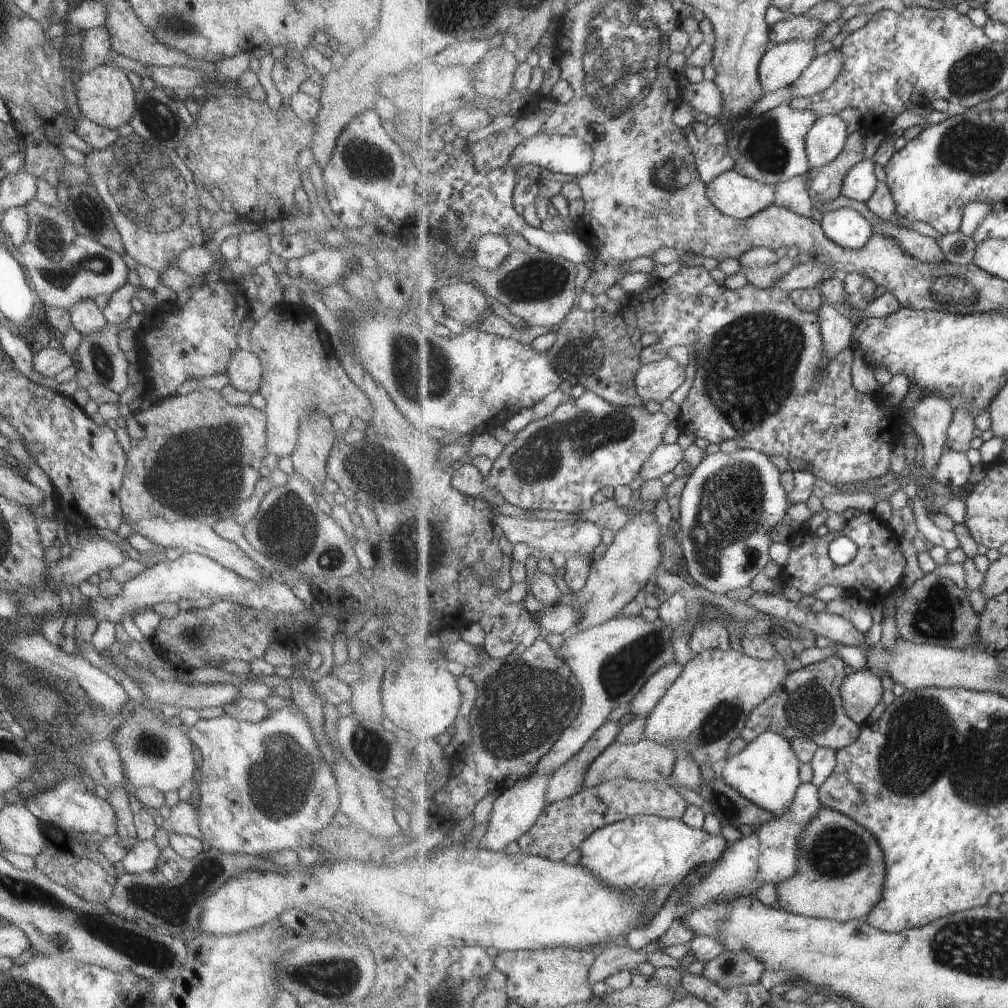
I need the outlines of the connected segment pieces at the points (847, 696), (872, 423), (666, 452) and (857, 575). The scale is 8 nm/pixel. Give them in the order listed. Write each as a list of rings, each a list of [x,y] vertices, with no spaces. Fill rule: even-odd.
[[[855,671],[842,684],[842,699],[846,713],[860,725],[883,698],[883,680],[873,671]]]
[[[691,265],[687,269],[683,269],[682,271],[679,271],[675,275],[671,276],[669,279],[661,280],[656,278],[655,282],[649,284],[647,288],[644,288],[640,293],[627,293],[627,299],[622,304],[619,303],[620,307],[618,308],[618,311],[615,313],[618,317],[621,317],[628,326],[629,330],[632,329],[629,327],[632,320],[634,321],[634,324],[640,329],[641,334],[644,332],[655,332],[655,334],[658,335],[658,339],[652,344],[646,346],[640,354],[640,359],[642,360],[643,364],[646,363],[652,363],[656,361],[663,360],[664,358],[669,357],[669,350],[673,348],[673,346],[677,344],[683,344],[687,347],[690,354],[696,353],[696,366],[697,370],[695,373],[695,379],[693,381],[692,387],[689,390],[688,396],[685,398],[683,403],[680,406],[680,415],[677,419],[677,423],[679,424],[679,431],[683,433],[689,433],[693,434],[693,436],[696,438],[704,438],[705,440],[708,440],[709,443],[715,443],[721,447],[728,447],[732,444],[737,445],[741,449],[746,448],[752,448],[757,449],[758,451],[764,452],[766,455],[769,456],[783,456],[786,459],[789,458],[789,460],[799,460],[799,462],[803,463],[803,470],[807,470],[807,468],[812,469],[812,473],[816,476],[816,478],[822,478],[826,482],[829,482],[832,484],[832,486],[837,484],[853,484],[856,482],[865,482],[865,480],[872,480],[873,478],[881,478],[881,476],[885,476],[887,472],[889,472],[889,468],[891,468],[892,464],[892,450],[894,449],[894,443],[899,440],[899,436],[901,436],[901,418],[899,416],[899,410],[897,406],[890,406],[887,402],[883,400],[883,398],[880,398],[880,395],[877,393],[875,395],[867,396],[865,394],[862,394],[859,392],[859,390],[855,390],[855,386],[853,386],[853,376],[851,376],[851,368],[853,368],[853,348],[849,347],[846,348],[842,353],[839,353],[838,356],[835,359],[831,359],[830,357],[826,356],[826,353],[824,352],[824,341],[822,340],[822,326],[820,325],[820,322],[818,320],[817,312],[811,311],[811,312],[803,312],[803,310],[799,310],[799,306],[793,302],[793,298],[789,296],[789,291],[775,288],[769,288],[769,289],[757,289],[755,286],[752,286],[750,283],[747,282],[747,284],[743,287],[739,287],[738,289],[729,289],[725,288],[722,284],[719,284],[713,276],[709,273],[709,269],[707,267],[701,266],[701,265]]]
[[[661,443],[645,462],[639,477],[645,482],[660,479],[666,472],[673,470],[681,460],[686,460],[683,457],[683,450],[684,448],[676,443]]]
[[[875,512],[850,513],[842,531],[830,530],[824,537],[808,530],[795,531],[788,544],[791,551],[779,579],[782,586],[792,585],[802,594],[815,594],[829,584],[841,586],[850,595],[861,597],[867,603],[881,603],[900,586],[907,566],[905,556],[897,548],[899,537],[877,518]],[[839,536],[848,537],[857,546],[855,558],[846,565],[835,564],[829,556],[829,544]]]

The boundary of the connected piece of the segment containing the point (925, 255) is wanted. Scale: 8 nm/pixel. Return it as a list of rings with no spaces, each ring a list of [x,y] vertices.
[[[882,220],[881,223],[873,226],[875,233],[891,235],[907,254],[913,255],[920,261],[943,265],[948,260],[945,251],[931,237],[924,236],[912,229],[897,228],[890,222]]]

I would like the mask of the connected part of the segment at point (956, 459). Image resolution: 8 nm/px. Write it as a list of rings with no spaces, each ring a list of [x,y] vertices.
[[[950,450],[941,457],[936,468],[936,480],[940,487],[962,488],[969,482],[973,472],[973,464],[969,462],[966,453]]]

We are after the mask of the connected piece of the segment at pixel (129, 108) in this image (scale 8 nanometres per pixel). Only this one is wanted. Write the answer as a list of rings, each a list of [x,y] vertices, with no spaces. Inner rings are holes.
[[[109,62],[101,63],[95,68],[78,76],[75,94],[80,114],[83,118],[106,129],[116,129],[131,118],[135,110],[133,86],[122,69]]]

